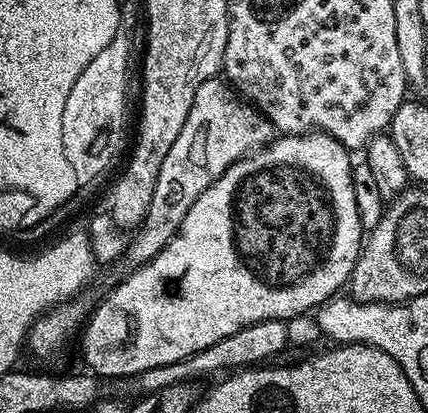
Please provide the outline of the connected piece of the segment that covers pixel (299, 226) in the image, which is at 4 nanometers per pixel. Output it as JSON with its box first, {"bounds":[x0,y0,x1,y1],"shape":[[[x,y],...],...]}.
{"bounds":[81,132,364,378],"shape":[[[304,132],[301,134],[282,134],[269,144],[253,151],[249,156],[243,156],[212,186],[192,202],[192,210],[184,214],[184,222],[180,222],[178,232],[166,243],[144,266],[140,266],[129,276],[119,279],[118,285],[103,298],[91,311],[81,333],[82,356],[91,373],[102,378],[117,378],[120,376],[135,376],[140,370],[152,370],[152,366],[164,366],[168,362],[187,360],[192,354],[220,342],[220,338],[228,338],[228,334],[236,334],[244,326],[252,322],[265,320],[293,321],[293,316],[302,316],[305,312],[313,313],[318,305],[330,299],[339,291],[338,288],[349,281],[354,272],[354,263],[364,243],[364,229],[360,222],[356,194],[352,190],[352,159],[348,149],[336,138],[325,132]]]}

